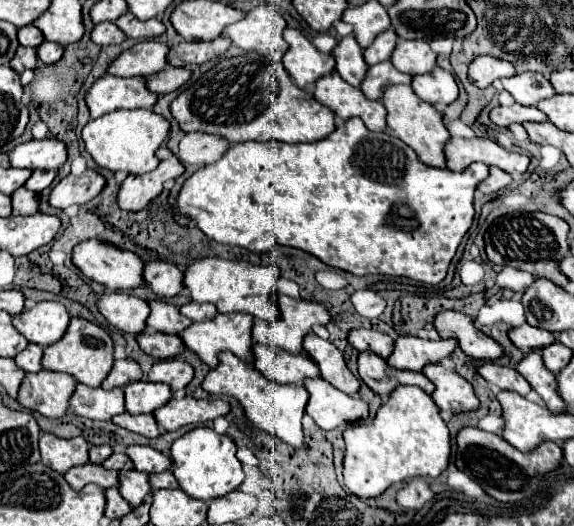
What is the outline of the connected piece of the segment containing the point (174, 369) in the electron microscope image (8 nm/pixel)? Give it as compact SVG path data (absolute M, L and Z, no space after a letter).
M166 359L166 361L156 361L148 373L150 383L166 383L174 391L184 389L194 377L194 369L186 361L178 359Z

